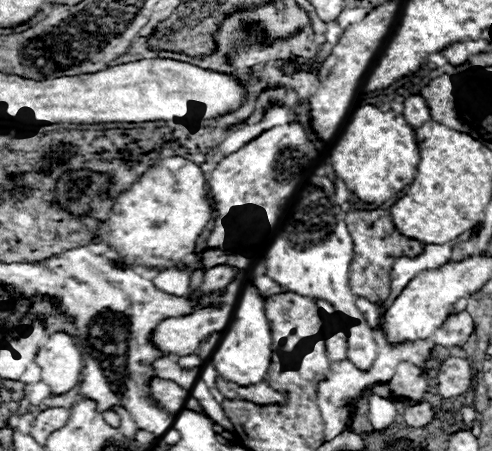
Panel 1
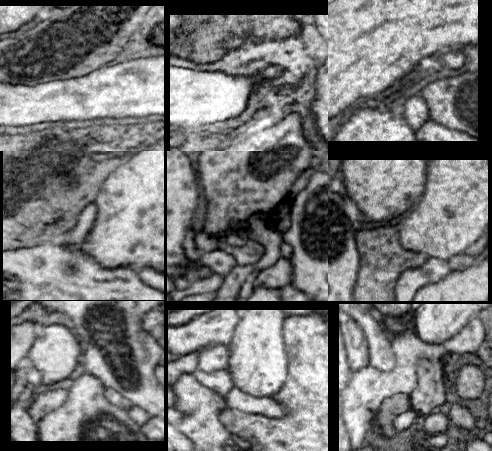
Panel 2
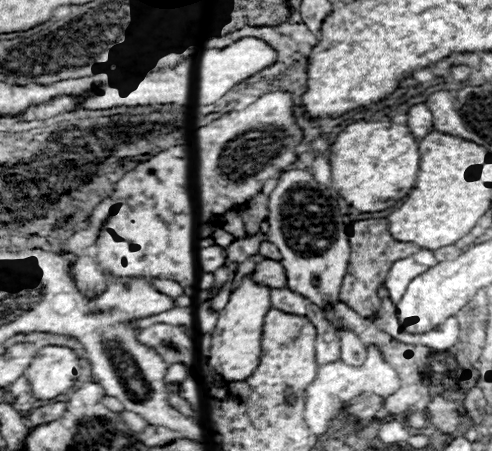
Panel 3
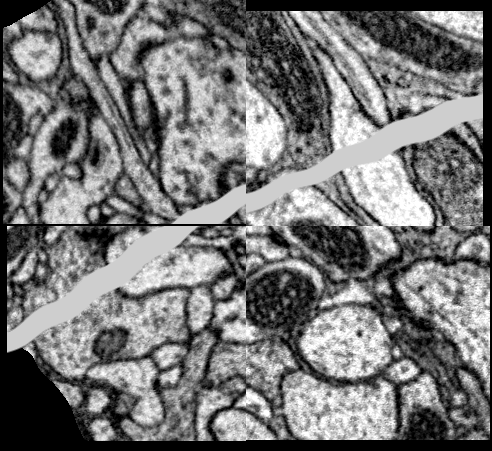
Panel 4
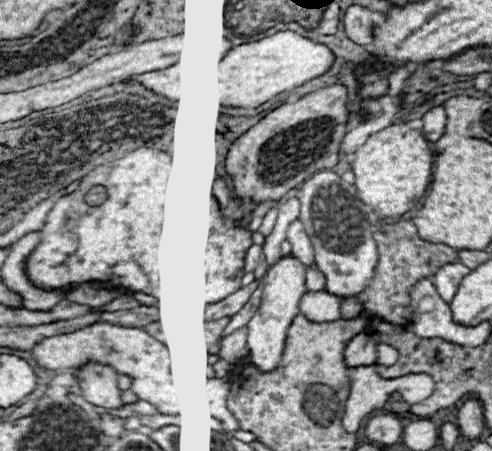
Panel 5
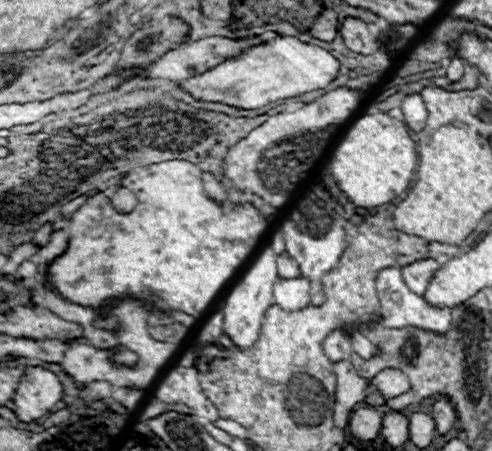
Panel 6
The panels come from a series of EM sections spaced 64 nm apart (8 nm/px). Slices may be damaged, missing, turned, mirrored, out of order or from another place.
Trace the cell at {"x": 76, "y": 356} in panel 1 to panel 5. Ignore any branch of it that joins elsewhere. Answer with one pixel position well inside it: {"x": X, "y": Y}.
{"x": 13, "y": 377}

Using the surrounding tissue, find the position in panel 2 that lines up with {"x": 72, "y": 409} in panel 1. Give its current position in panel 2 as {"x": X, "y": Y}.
{"x": 71, "y": 391}

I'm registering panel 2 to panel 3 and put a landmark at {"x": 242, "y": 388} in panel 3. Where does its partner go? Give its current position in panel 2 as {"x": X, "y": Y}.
{"x": 271, "y": 398}

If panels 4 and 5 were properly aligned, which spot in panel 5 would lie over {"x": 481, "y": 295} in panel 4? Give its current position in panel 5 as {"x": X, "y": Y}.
{"x": 401, "y": 26}

